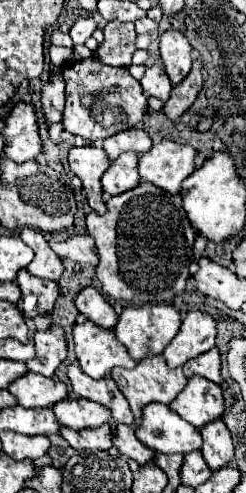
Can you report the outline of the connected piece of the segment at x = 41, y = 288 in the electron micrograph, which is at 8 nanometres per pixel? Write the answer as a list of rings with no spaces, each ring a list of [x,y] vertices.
[[[22,269],[18,273],[18,285],[22,289],[22,295],[30,295],[34,293],[38,297],[38,315],[48,315],[54,307],[54,301],[58,299],[58,283],[48,281],[48,279],[40,279],[40,277],[32,277],[26,269]]]

